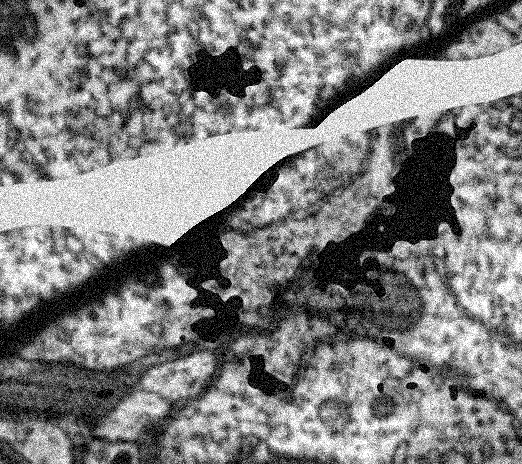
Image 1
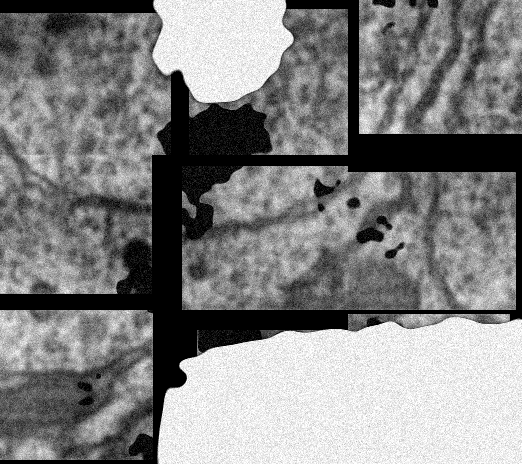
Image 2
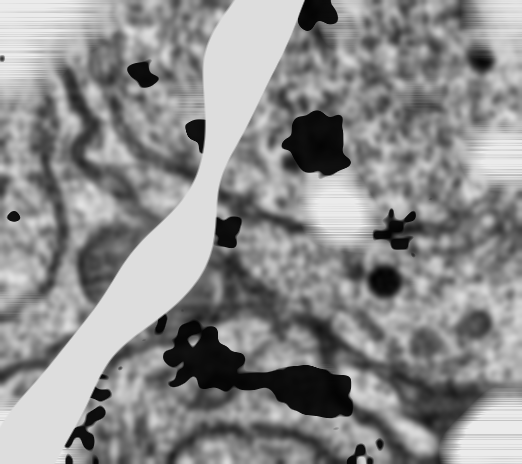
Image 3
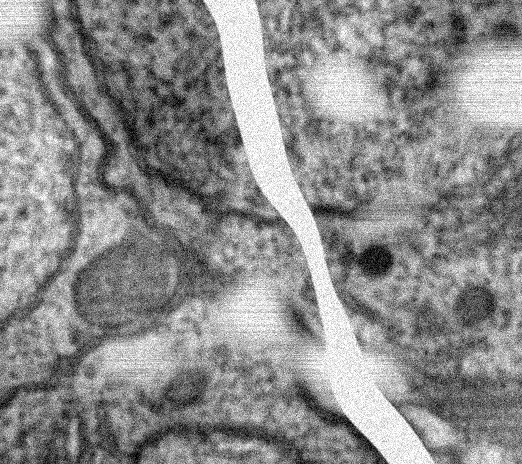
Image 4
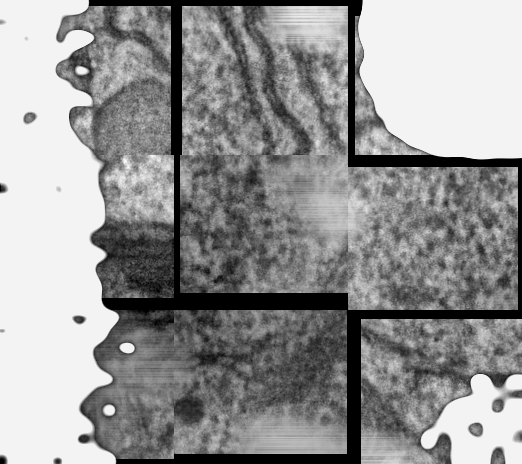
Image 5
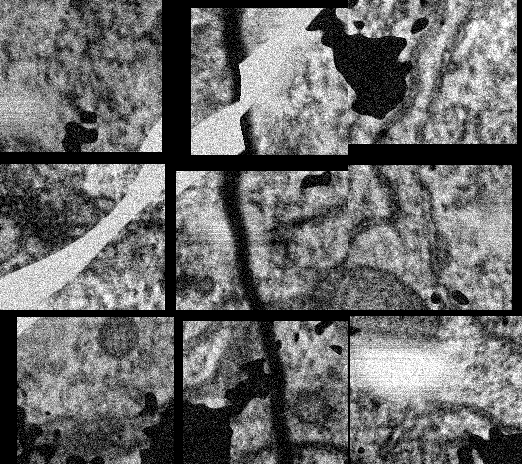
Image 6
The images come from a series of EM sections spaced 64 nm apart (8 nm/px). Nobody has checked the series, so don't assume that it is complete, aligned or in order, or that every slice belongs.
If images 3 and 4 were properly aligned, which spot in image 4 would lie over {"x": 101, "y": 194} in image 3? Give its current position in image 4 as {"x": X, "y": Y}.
{"x": 115, "y": 215}

